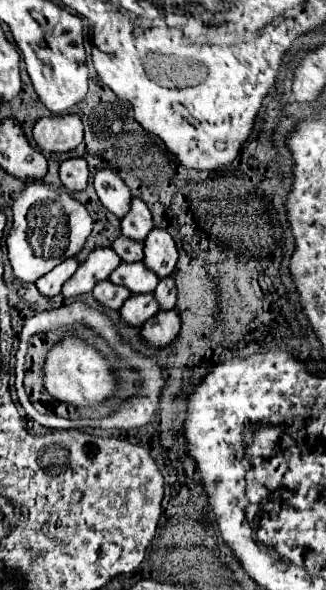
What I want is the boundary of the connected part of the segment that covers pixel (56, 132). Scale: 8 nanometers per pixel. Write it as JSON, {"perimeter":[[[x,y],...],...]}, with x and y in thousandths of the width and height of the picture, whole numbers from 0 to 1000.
{"perimeter":[[[233,192],[123,198],[104,212],[104,239],[129,256],[196,259],[252,242],[252,205]]]}

